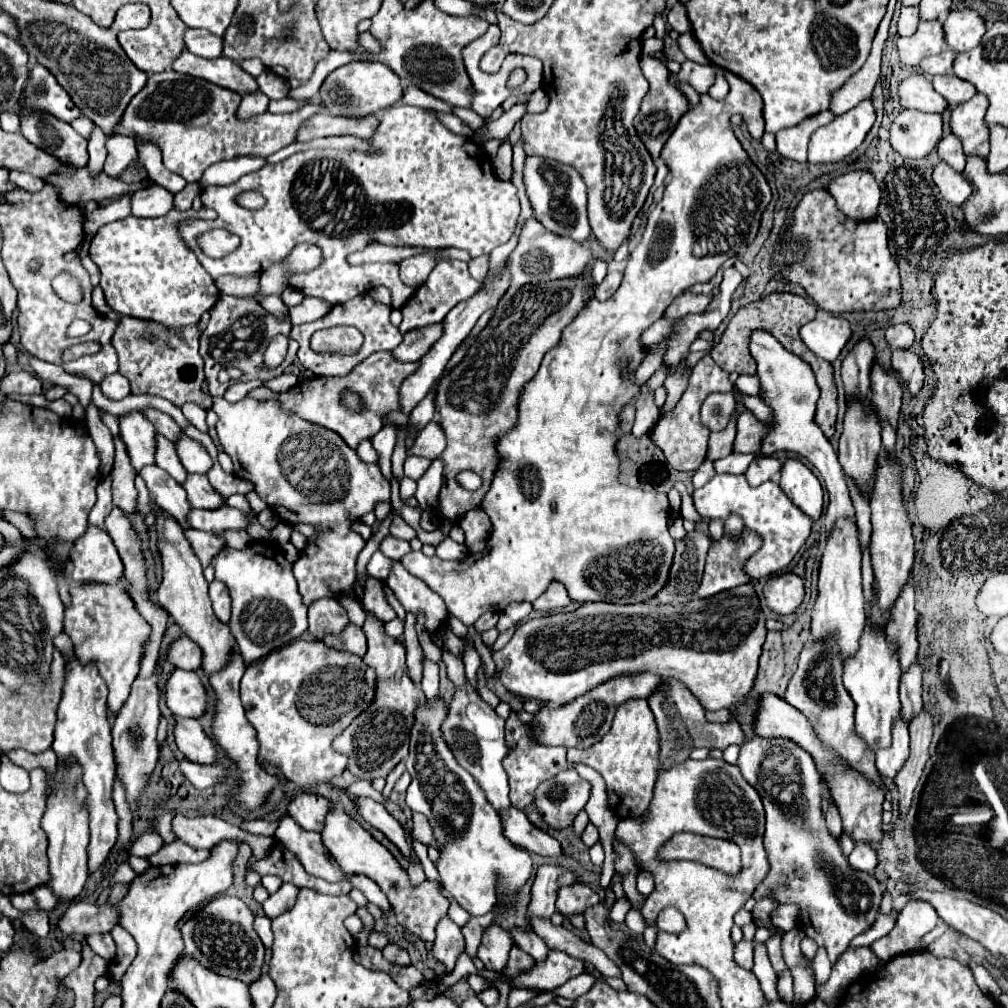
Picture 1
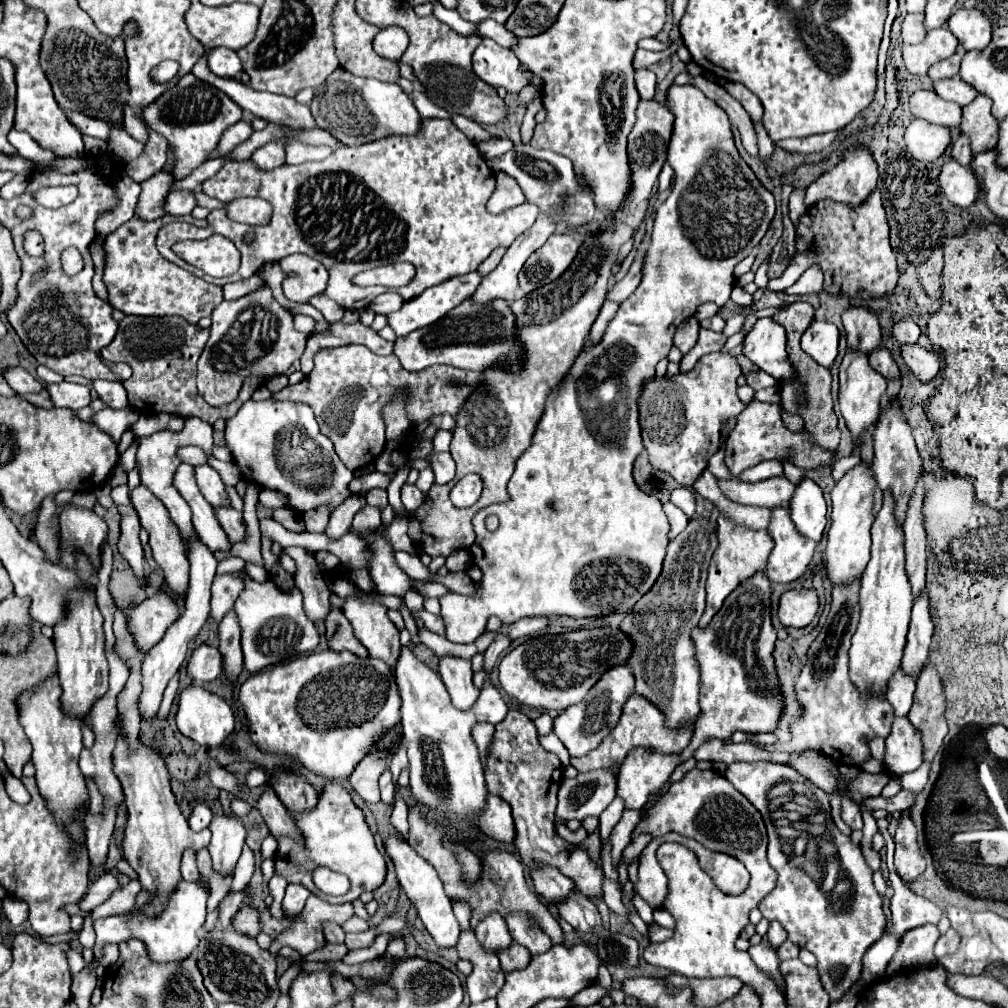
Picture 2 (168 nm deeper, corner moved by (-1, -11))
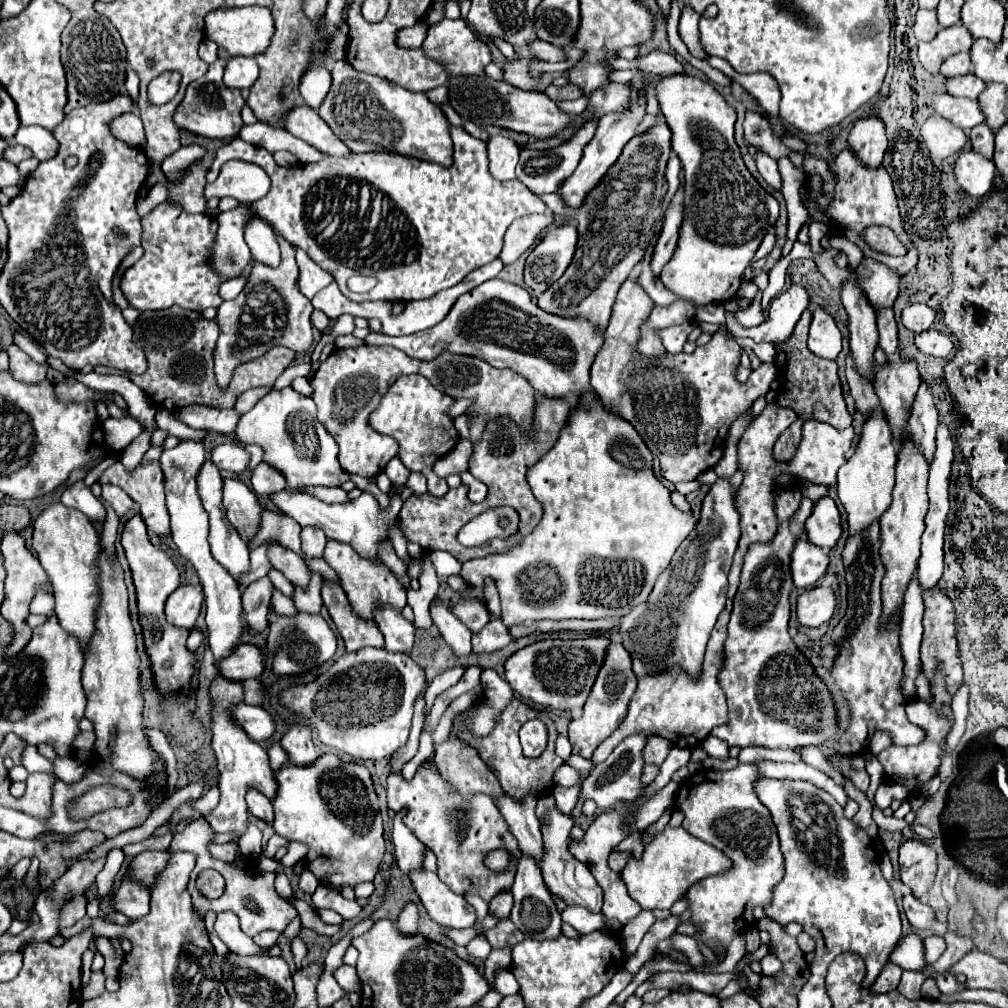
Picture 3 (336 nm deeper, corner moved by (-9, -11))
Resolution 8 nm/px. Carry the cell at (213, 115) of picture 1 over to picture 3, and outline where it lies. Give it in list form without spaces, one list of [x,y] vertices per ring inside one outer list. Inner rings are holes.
[[[220,50],[218,60],[208,68],[206,76],[202,76],[200,80],[196,80],[188,86],[186,98],[174,116],[174,122],[178,128],[186,128],[194,134],[202,134],[208,138],[228,138],[228,136],[238,134],[238,130],[244,126],[244,122],[240,118],[244,98],[240,96],[240,92],[236,92],[236,88],[228,88],[222,82],[222,74],[224,74],[226,64],[228,64],[228,56],[224,50]],[[184,108],[186,108],[186,112],[184,112]]]

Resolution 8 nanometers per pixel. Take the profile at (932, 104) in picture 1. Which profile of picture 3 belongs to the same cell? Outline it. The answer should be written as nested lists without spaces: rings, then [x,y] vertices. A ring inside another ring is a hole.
[[[940,94],[934,100],[934,112],[952,120],[958,128],[964,128],[966,132],[978,124],[982,124],[986,118],[980,110],[978,100],[970,98],[954,98],[950,94]]]

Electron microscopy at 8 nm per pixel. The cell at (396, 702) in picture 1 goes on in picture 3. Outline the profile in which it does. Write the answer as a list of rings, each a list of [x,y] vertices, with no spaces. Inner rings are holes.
[[[328,540],[324,550],[324,560],[336,572],[342,590],[346,592],[356,612],[360,612],[360,616],[368,616],[368,620],[372,620],[372,604],[378,604],[380,600],[384,600],[384,604],[396,604],[396,608],[400,610],[406,606],[406,590],[402,588],[400,580],[392,574],[392,570],[386,564],[366,560],[358,556],[358,552],[350,544],[336,542],[336,540]]]

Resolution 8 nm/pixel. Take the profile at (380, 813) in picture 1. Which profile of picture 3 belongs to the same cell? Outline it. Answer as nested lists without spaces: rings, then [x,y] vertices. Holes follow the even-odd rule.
[[[418,870],[410,872],[410,878],[434,922],[446,928],[468,928],[476,922],[474,908],[460,894],[454,894],[444,882],[440,882],[436,872]]]

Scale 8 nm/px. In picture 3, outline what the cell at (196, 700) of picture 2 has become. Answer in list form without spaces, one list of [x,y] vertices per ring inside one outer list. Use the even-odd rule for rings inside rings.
[[[240,704],[240,708],[236,708],[236,718],[240,720],[240,726],[248,732],[248,736],[252,736],[252,740],[256,742],[266,742],[276,732],[274,718],[260,706]]]

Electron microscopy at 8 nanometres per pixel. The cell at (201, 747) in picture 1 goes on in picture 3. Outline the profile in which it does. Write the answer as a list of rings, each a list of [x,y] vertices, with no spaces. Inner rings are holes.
[[[248,790],[246,802],[248,802],[248,810],[250,810],[252,816],[256,816],[258,820],[264,820],[266,824],[272,824],[274,822],[272,802],[264,794],[260,794],[256,790]]]

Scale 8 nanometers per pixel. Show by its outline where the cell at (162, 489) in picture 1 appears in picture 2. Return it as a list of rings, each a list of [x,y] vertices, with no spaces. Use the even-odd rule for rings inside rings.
[[[198,534],[192,536],[192,540],[188,540],[188,560],[190,560],[190,588],[186,596],[184,614],[168,628],[164,638],[142,660],[142,692],[138,698],[138,710],[140,710],[142,722],[152,722],[156,718],[158,708],[162,704],[162,694],[186,658],[190,638],[194,638],[200,632],[210,612],[210,584],[216,576],[216,560],[210,548],[200,542]]]

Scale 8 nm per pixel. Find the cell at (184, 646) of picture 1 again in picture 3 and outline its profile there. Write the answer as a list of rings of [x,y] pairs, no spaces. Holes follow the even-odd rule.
[[[240,644],[224,664],[220,664],[220,672],[230,680],[248,680],[260,678],[266,668],[266,654],[254,644]]]

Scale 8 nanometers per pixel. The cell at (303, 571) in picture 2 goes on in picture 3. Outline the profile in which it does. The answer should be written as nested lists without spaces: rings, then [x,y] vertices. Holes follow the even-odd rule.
[[[312,526],[302,528],[302,550],[306,558],[322,558],[324,544],[326,544],[326,536],[324,532],[320,532],[320,528],[312,528]]]

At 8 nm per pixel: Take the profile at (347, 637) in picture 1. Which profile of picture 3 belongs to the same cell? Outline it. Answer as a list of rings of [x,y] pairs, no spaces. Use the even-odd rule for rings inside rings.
[[[324,578],[322,600],[324,600],[324,606],[328,608],[340,636],[344,638],[344,644],[346,644],[348,652],[360,650],[364,646],[374,646],[374,648],[384,646],[384,638],[380,636],[380,630],[376,628],[376,624],[360,618],[352,610],[344,590],[338,584]]]

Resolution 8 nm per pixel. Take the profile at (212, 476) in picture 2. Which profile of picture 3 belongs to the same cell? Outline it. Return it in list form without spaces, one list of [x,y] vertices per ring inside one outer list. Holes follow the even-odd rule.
[[[224,480],[224,508],[228,512],[230,524],[236,528],[244,542],[250,542],[262,522],[264,508],[258,504],[256,494],[240,480]]]

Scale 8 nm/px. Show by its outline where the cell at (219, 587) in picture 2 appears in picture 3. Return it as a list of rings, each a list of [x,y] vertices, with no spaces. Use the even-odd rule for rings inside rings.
[[[262,544],[254,550],[250,550],[250,572],[248,572],[248,584],[252,580],[258,580],[258,578],[264,578],[268,574],[268,570],[272,568],[270,560],[268,560],[268,548],[272,544]]]

